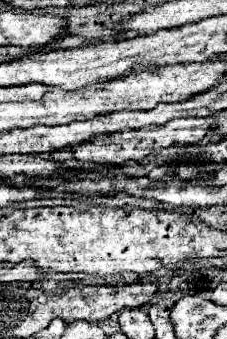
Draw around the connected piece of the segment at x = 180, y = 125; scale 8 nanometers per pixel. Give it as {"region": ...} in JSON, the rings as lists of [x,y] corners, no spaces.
{"region":[[[187,117],[187,119],[175,119],[163,127],[143,127],[139,131],[121,131],[119,135],[107,135],[107,137],[99,137],[93,139],[89,143],[83,145],[75,145],[73,155],[75,159],[81,161],[89,161],[89,163],[99,163],[99,165],[119,165],[127,159],[135,159],[141,161],[147,155],[163,149],[163,147],[171,147],[175,143],[197,143],[201,141],[207,133],[211,131],[211,127],[207,127],[207,117]]]}

